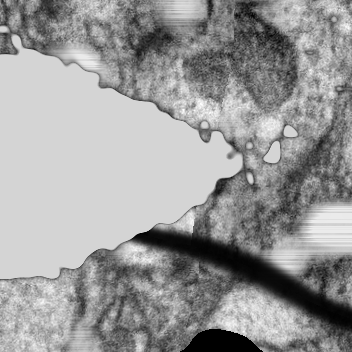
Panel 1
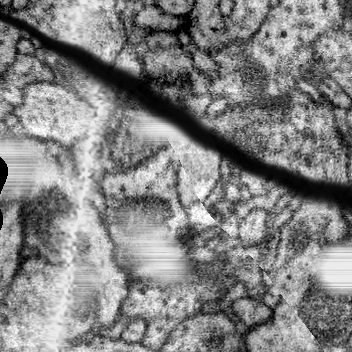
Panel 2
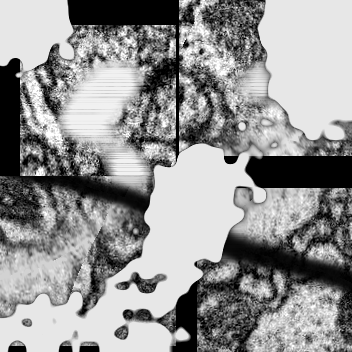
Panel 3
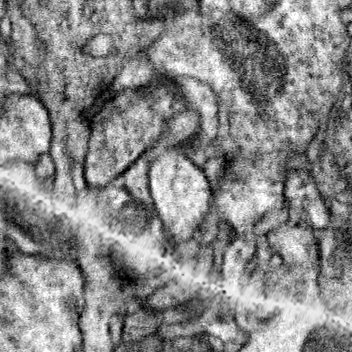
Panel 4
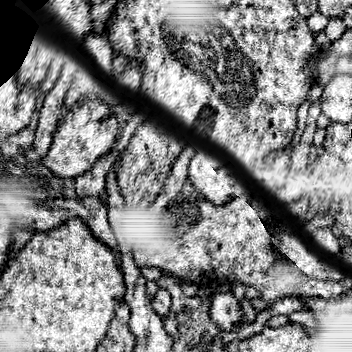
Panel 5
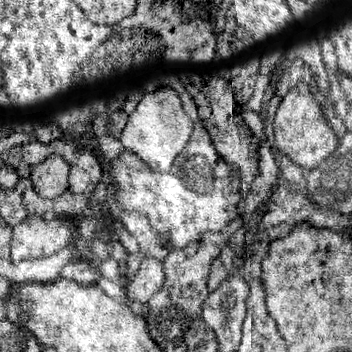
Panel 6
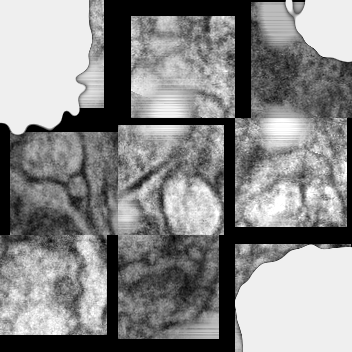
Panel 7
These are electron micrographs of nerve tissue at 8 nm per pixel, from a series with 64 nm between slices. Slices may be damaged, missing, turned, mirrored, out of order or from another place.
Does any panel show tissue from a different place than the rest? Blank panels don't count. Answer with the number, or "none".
none

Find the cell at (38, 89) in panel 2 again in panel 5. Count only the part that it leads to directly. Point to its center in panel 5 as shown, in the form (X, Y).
(84, 139)

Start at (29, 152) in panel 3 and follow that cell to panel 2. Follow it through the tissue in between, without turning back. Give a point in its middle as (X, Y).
(28, 70)

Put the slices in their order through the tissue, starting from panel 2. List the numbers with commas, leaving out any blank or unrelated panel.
2, 7, 4, 3, 1, 6, 5

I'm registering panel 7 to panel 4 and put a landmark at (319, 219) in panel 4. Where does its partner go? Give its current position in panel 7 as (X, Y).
(338, 219)

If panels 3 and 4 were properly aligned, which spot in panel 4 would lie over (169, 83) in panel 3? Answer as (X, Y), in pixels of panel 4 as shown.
(163, 16)

